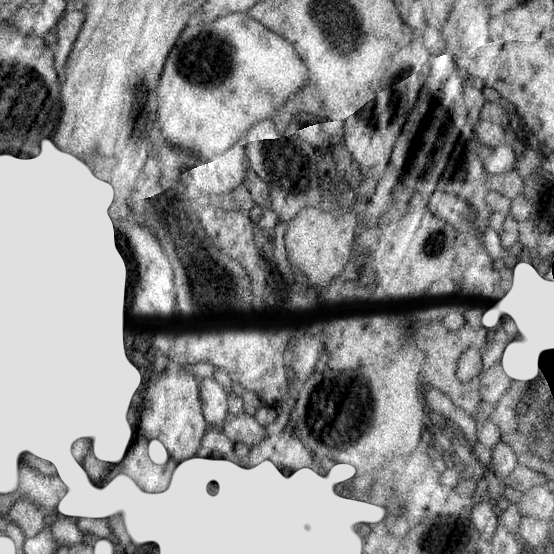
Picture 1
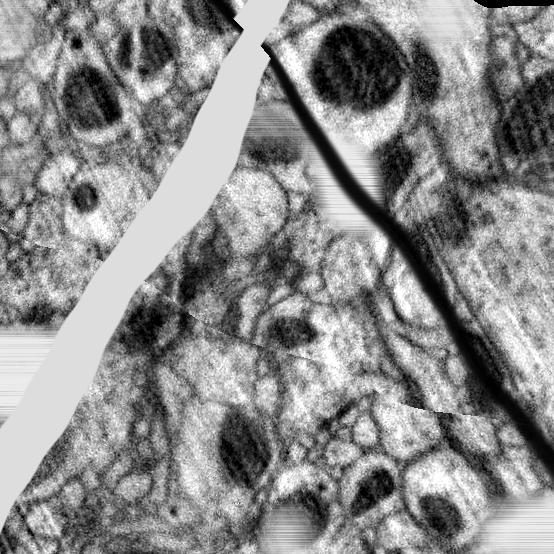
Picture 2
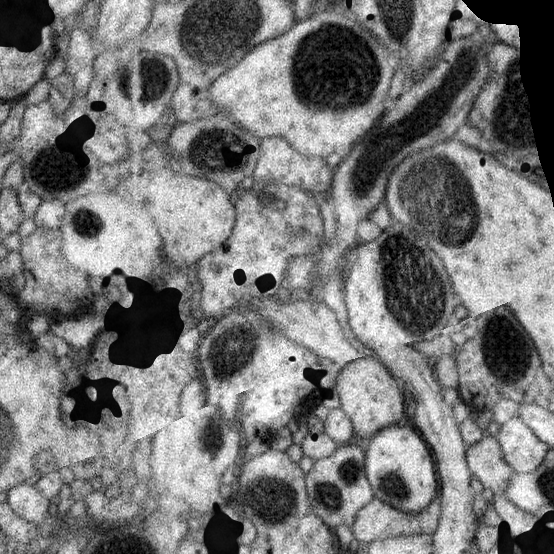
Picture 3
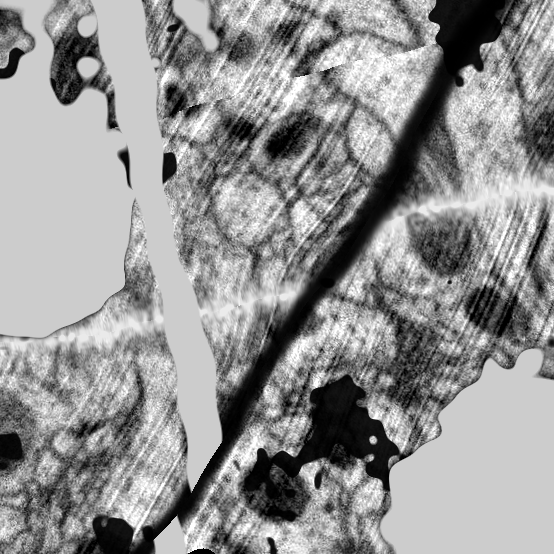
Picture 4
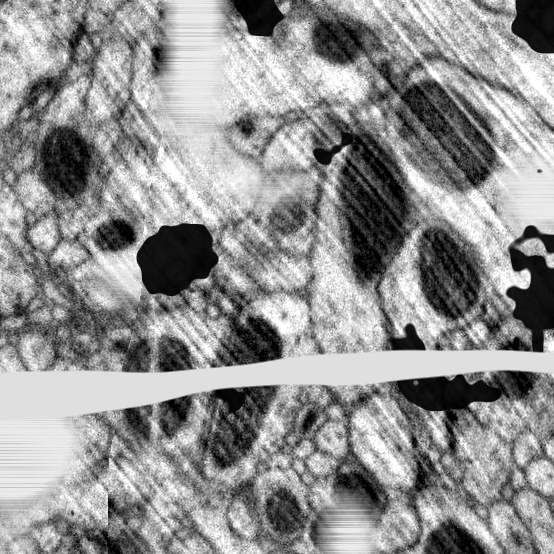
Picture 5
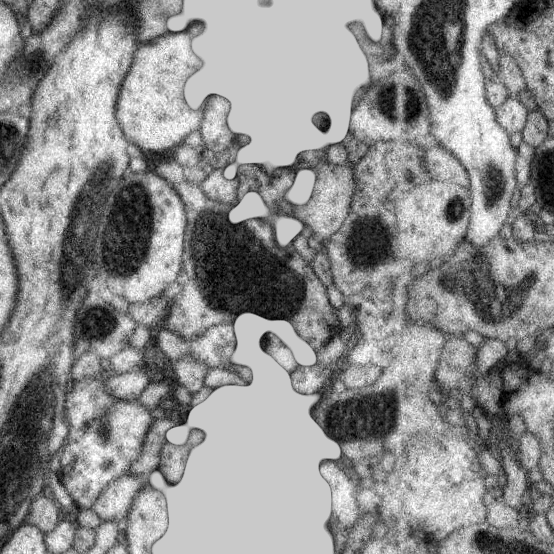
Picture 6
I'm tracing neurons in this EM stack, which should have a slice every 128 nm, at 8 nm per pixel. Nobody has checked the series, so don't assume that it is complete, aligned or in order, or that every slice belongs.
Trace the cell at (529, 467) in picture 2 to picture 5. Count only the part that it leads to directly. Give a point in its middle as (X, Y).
(551, 543)

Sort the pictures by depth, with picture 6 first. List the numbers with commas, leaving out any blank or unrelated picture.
6, 4, 1, 2, 3, 5

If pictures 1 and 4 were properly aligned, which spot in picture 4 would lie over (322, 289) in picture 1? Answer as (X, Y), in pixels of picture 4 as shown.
(243, 259)

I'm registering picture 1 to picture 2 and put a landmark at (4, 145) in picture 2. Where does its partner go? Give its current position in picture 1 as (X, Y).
(513, 181)

